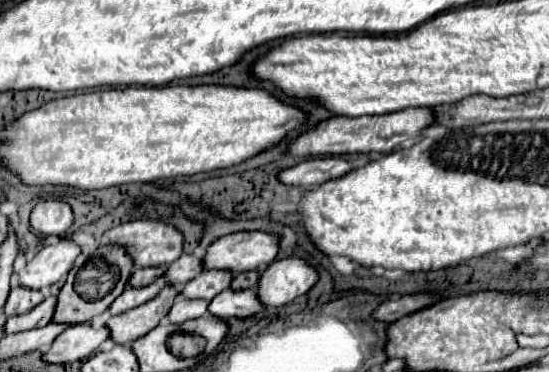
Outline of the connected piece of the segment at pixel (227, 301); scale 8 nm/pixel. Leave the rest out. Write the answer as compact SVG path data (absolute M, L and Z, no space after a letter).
M255 287L247 291L223 291L209 303L209 313L217 315L221 319L231 317L251 317L255 313L263 311L263 303L259 303L259 297L255 295Z

